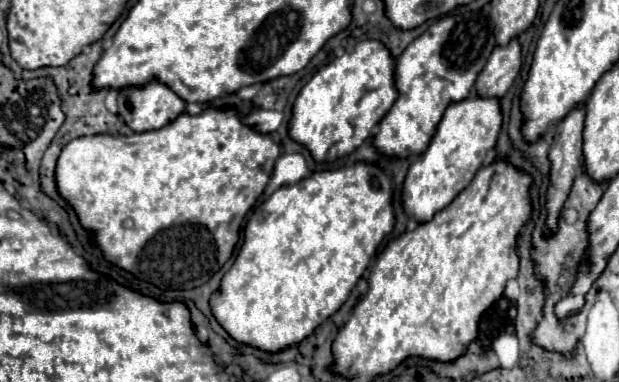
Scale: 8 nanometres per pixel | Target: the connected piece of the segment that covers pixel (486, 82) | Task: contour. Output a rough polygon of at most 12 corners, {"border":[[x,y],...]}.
{"border":[[520,45],[496,47],[476,79],[478,97],[502,99],[520,71]]}

